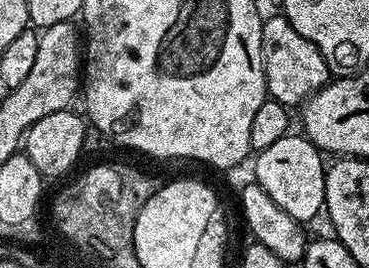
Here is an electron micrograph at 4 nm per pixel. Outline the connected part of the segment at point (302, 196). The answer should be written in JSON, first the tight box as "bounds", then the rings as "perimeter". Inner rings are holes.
{"bounds":[253,133,327,224],"perimeter":[[[297,133],[286,134],[280,140],[276,140],[276,144],[257,151],[253,159],[253,181],[260,188],[264,188],[264,192],[268,192],[268,196],[272,196],[275,204],[284,208],[284,212],[288,212],[288,216],[292,216],[300,223],[309,224],[317,214],[323,213],[326,204],[327,163],[322,162],[323,151],[309,138]]]}

